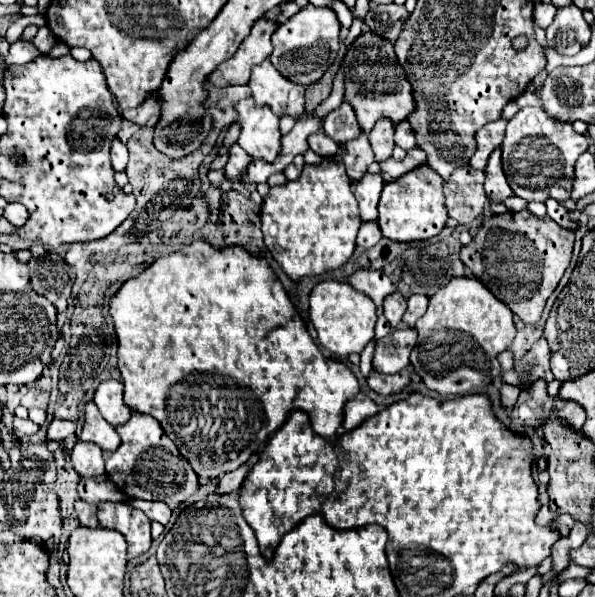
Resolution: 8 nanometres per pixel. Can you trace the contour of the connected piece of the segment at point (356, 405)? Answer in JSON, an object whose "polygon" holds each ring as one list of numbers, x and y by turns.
{"polygon":[[358,394,356,398,352,398,346,408,344,408,344,432,350,432,354,428,358,428,366,418,376,416,378,414,378,406,366,396,366,394]]}

